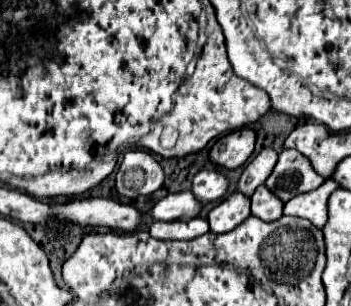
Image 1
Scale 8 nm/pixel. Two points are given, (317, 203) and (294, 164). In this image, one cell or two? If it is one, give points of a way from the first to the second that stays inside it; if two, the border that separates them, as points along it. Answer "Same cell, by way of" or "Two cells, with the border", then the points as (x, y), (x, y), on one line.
Two cells, with the border (284, 202), (297, 195), (314, 191), (326, 180)

